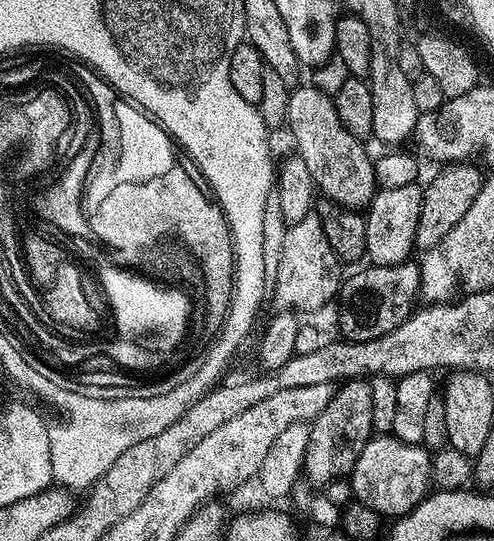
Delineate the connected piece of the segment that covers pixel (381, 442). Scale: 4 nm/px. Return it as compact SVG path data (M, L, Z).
M380 433L368 440L368 443L358 453L358 461L350 476L352 494L355 502L365 503L379 511L381 516L399 517L412 511L430 493L432 487L432 457L423 446L414 443L404 443L401 439L388 433Z

